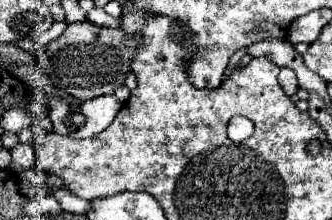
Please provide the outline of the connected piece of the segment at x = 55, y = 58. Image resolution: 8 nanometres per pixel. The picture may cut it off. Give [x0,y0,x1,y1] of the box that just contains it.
[45,20,141,102]

